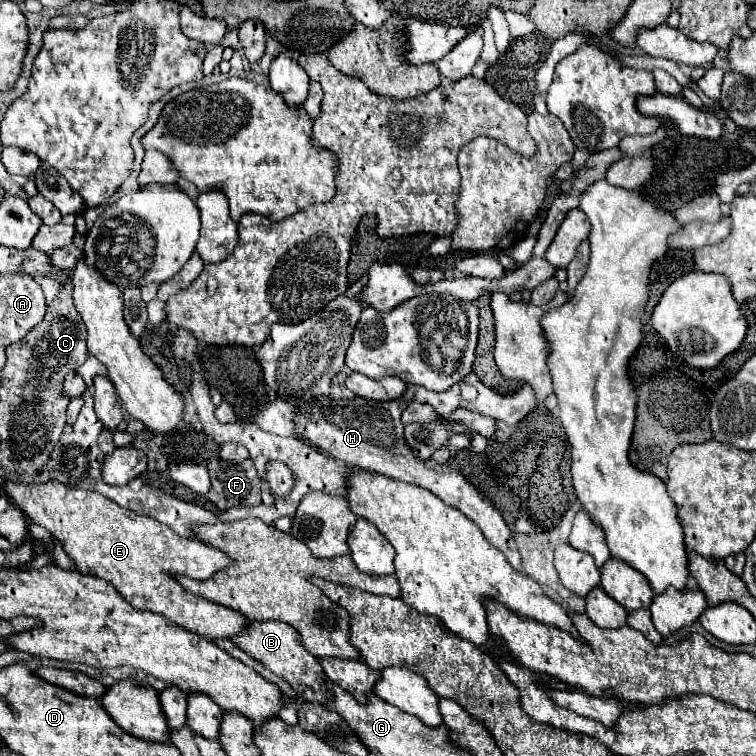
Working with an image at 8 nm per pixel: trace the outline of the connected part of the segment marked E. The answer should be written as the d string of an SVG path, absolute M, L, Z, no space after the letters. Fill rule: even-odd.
M6 480L4 490L34 524L44 526L62 542L64 552L76 562L80 572L108 580L134 608L162 614L208 640L226 640L246 628L248 620L242 612L194 596L172 578L172 574L186 574L196 580L206 580L230 564L224 552L194 538L182 538L158 520L130 512L92 490L70 488L56 480L48 480L46 484Z

